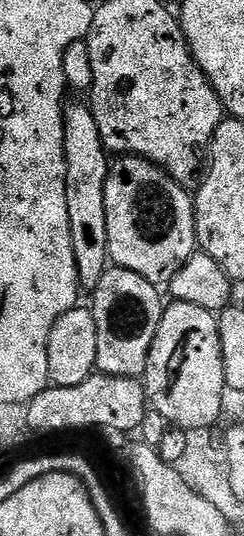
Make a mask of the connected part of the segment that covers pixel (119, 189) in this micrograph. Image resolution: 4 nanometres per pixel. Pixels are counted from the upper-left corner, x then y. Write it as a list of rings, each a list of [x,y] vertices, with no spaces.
[[[122,154],[110,165],[110,177],[104,190],[104,202],[108,210],[108,250],[110,251],[110,264],[124,270],[132,270],[132,274],[140,274],[140,278],[144,278],[156,286],[169,285],[170,279],[176,274],[176,270],[180,270],[180,266],[184,266],[184,262],[188,262],[188,258],[192,258],[192,254],[198,248],[198,235],[196,234],[196,226],[194,225],[194,196],[187,189],[183,188],[181,184],[178,184],[162,168],[157,168],[151,160],[146,160],[143,156]]]

